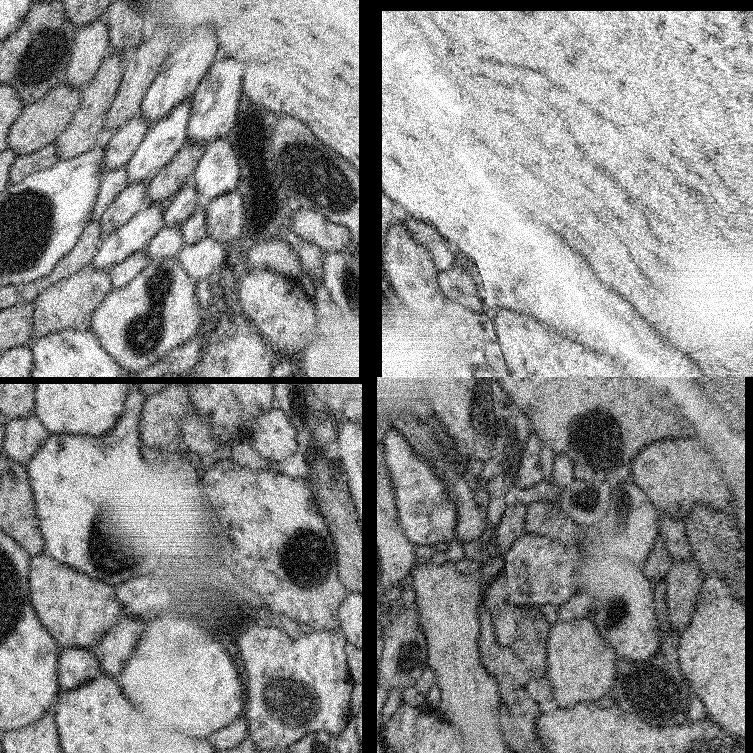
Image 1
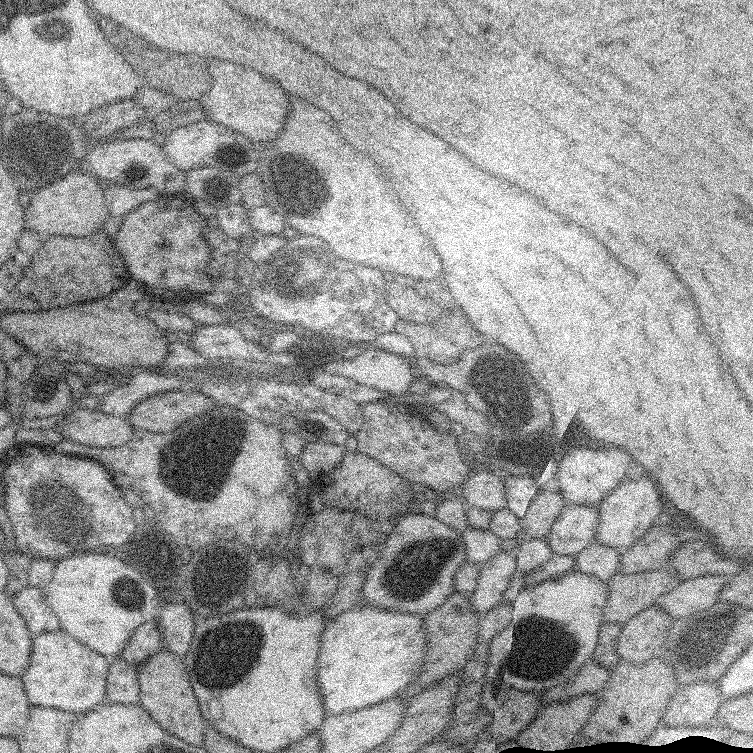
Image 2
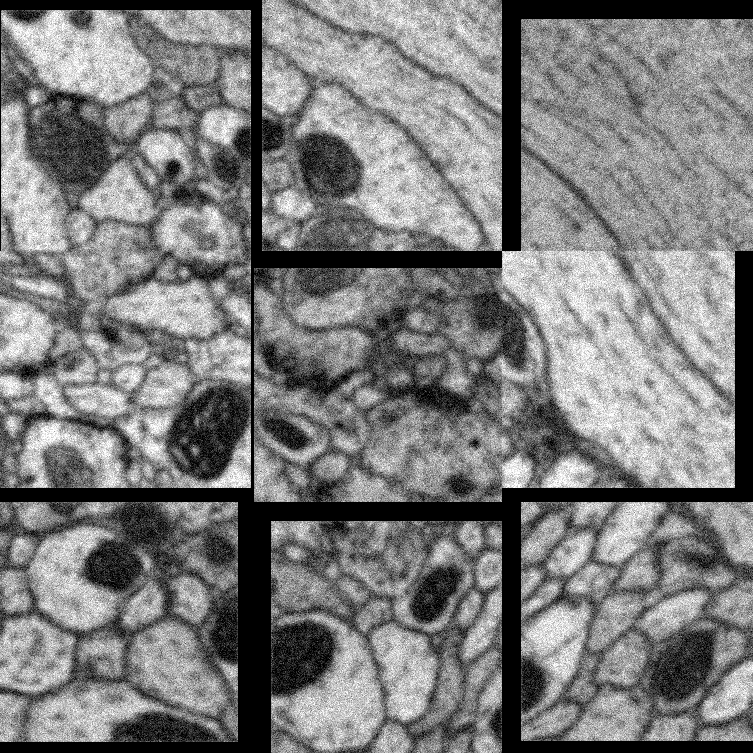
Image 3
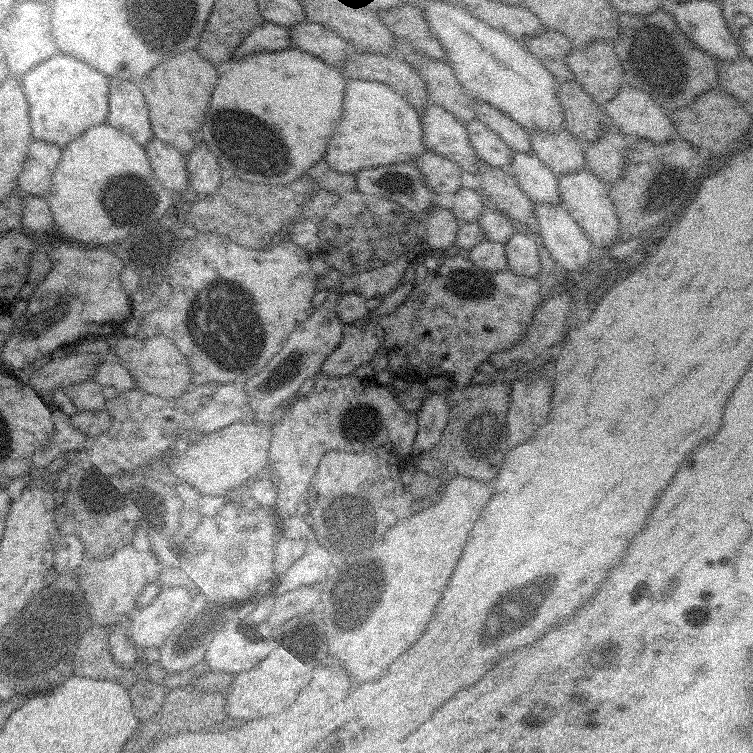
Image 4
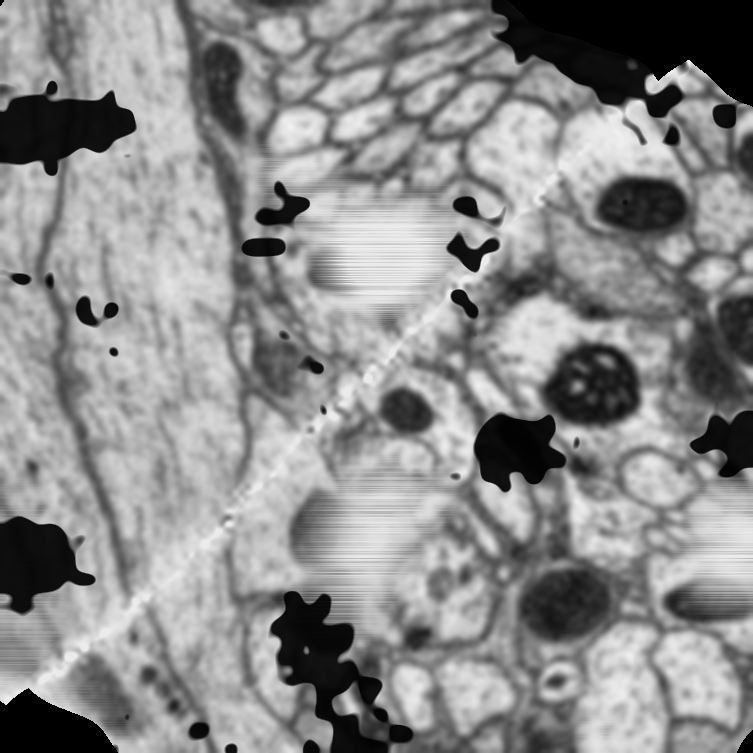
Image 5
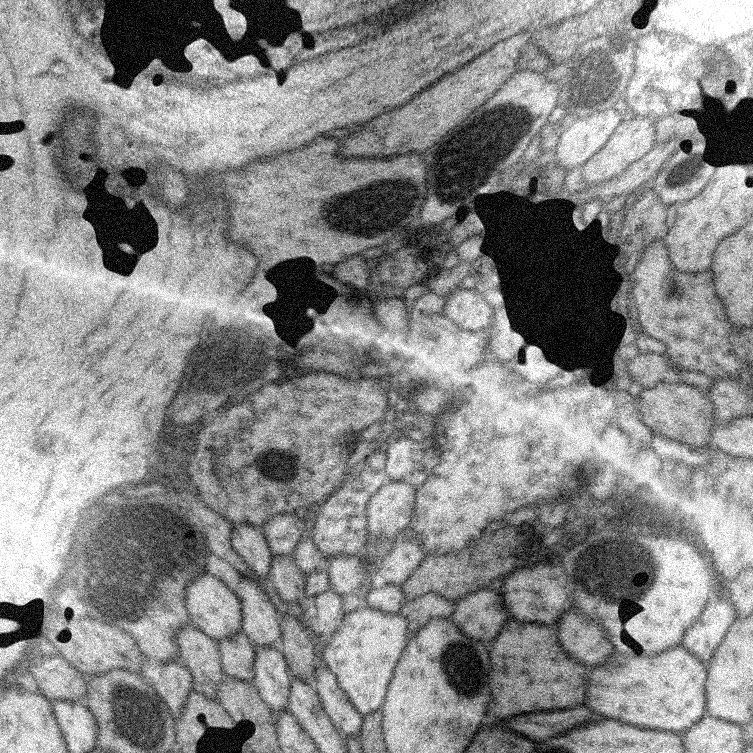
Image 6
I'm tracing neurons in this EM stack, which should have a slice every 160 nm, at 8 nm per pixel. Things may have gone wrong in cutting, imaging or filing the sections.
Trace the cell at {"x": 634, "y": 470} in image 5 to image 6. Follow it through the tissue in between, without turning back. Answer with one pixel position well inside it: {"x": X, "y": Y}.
{"x": 682, "y": 412}

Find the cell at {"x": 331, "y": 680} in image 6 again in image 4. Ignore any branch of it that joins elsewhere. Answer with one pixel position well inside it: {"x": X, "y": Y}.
{"x": 446, "y": 134}

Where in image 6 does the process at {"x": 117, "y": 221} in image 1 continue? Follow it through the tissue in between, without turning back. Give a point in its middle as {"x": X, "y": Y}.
{"x": 303, "y": 703}

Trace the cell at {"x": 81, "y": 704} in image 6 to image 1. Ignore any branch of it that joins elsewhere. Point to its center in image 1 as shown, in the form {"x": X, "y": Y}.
{"x": 1, "y": 12}

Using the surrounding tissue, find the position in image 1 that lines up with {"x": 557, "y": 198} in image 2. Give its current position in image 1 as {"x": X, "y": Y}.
{"x": 545, "y": 209}

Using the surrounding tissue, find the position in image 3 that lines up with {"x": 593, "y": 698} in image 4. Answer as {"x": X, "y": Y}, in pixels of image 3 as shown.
{"x": 576, "y": 70}

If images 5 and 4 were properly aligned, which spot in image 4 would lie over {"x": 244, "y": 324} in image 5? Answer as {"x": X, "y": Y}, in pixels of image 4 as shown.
{"x": 538, "y": 404}

